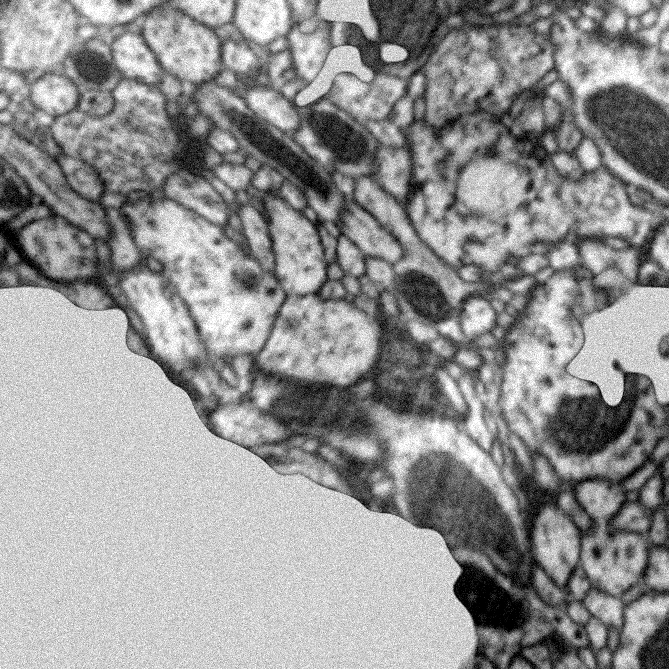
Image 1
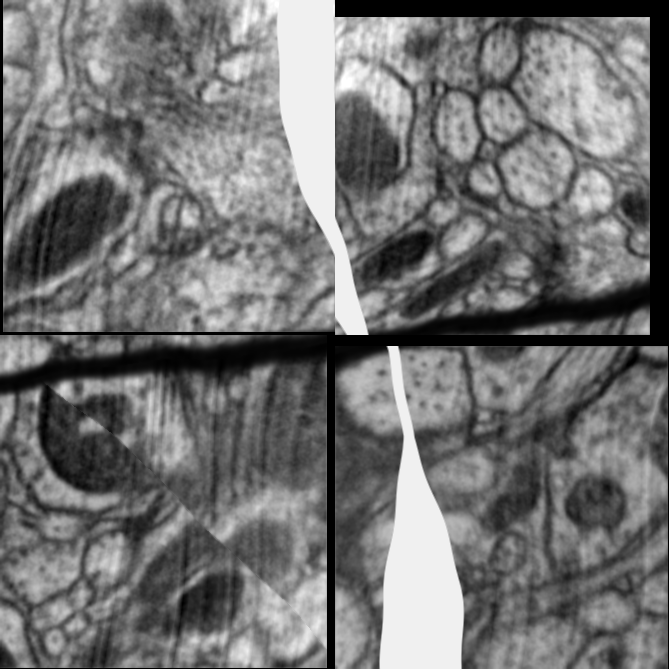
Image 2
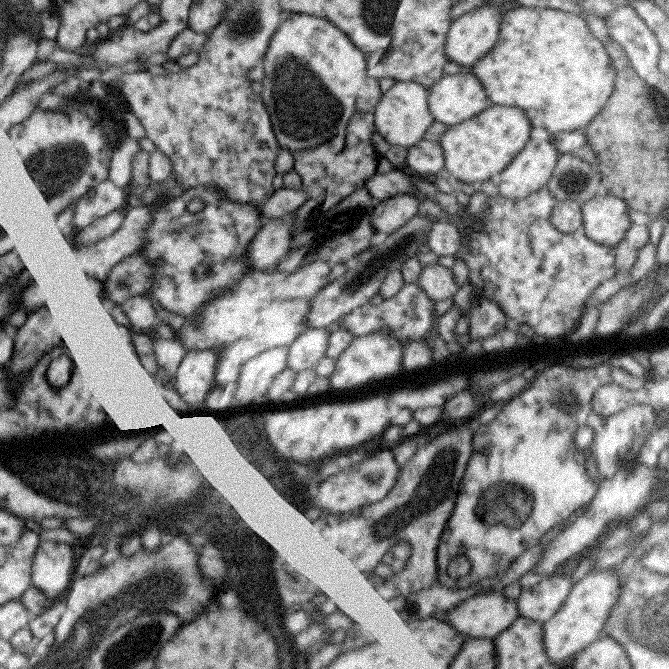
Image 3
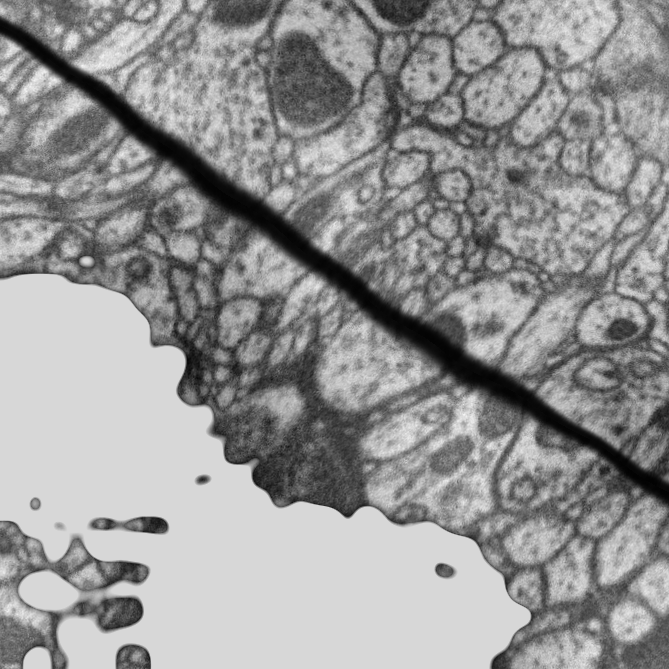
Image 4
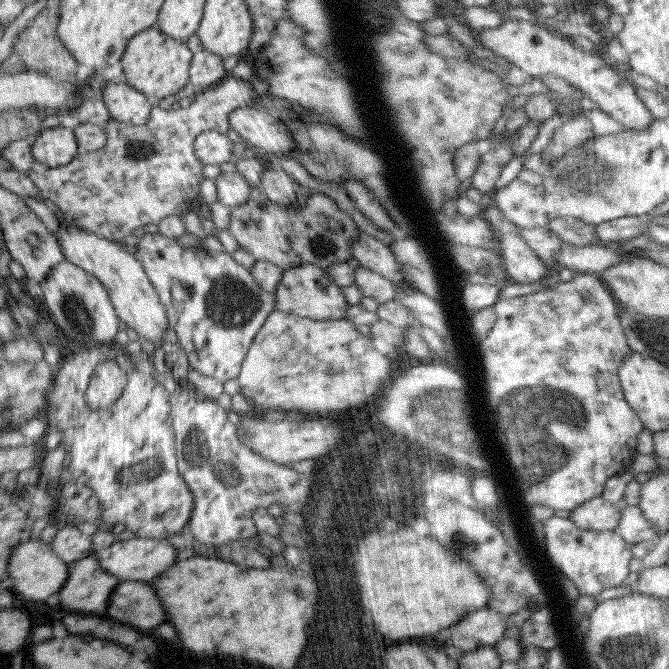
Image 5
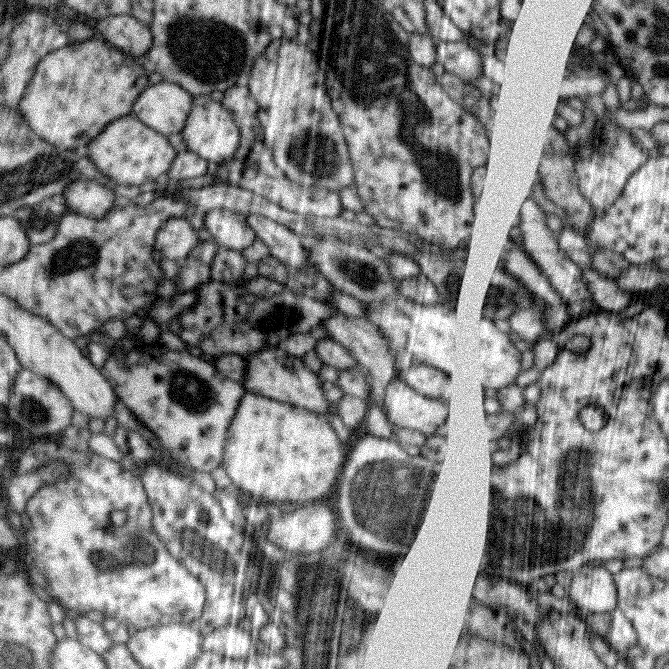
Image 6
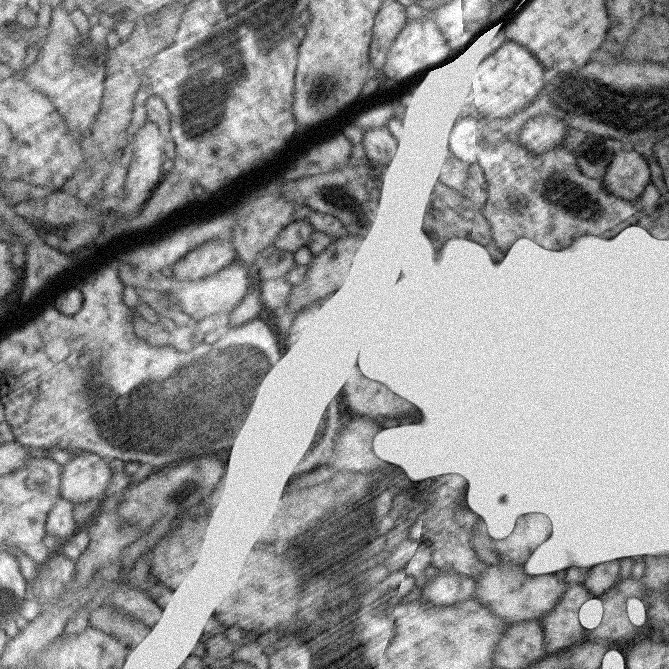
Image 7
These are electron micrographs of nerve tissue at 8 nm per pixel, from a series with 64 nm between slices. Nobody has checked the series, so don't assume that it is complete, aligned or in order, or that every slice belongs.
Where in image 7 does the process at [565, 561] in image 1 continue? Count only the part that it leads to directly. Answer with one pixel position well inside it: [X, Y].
[85, 476]

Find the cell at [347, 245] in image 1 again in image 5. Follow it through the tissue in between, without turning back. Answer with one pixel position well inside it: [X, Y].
[377, 288]

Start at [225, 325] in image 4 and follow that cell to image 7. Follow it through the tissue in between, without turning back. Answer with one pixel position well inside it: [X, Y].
[209, 257]

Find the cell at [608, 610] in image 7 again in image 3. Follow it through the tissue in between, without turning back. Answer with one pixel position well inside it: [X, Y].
[579, 622]

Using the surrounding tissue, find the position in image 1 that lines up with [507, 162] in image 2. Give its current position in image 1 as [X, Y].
[211, 41]

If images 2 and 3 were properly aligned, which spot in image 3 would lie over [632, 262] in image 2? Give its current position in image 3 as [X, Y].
[555, 243]

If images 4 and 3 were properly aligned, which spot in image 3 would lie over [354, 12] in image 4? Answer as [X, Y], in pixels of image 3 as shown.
[340, 35]

